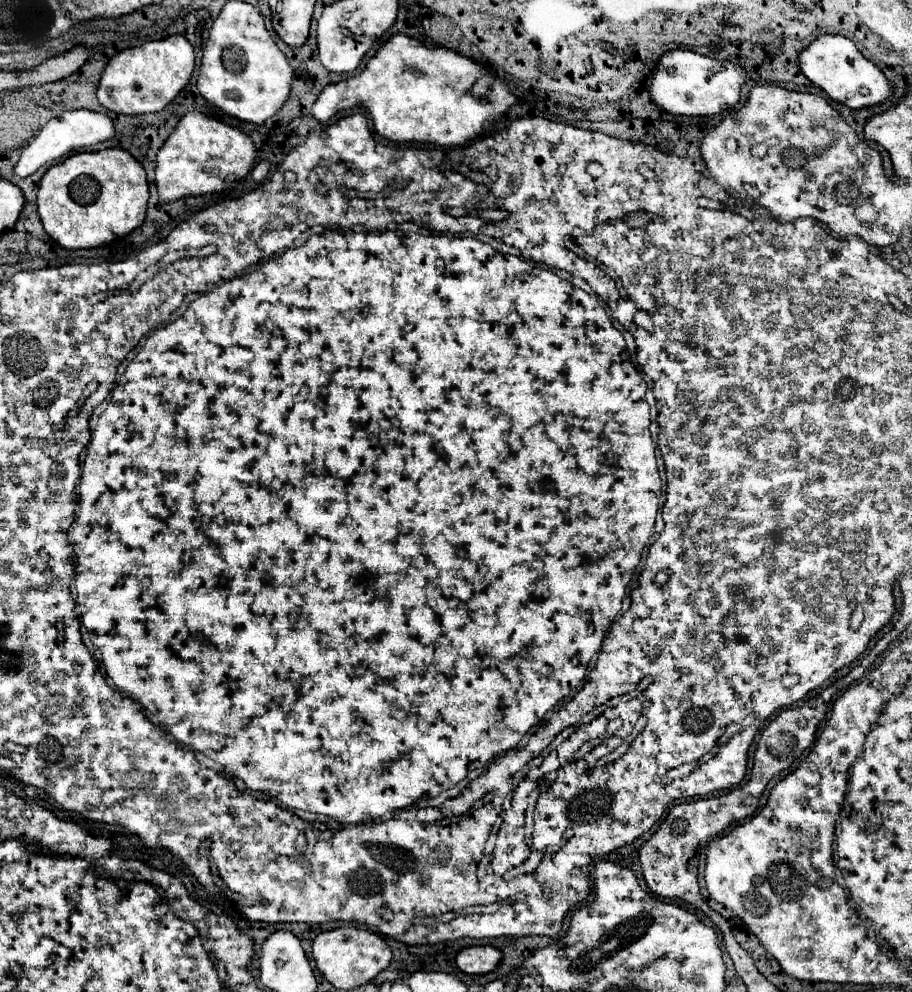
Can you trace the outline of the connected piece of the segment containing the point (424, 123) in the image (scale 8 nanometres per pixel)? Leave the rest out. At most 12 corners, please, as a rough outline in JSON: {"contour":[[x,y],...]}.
{"contour":[[394,34],[312,106],[390,142],[462,144],[516,104],[454,50]]}

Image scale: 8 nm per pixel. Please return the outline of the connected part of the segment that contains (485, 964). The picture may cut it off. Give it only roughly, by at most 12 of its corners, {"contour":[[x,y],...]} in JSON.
{"contour":[[468,946],[456,954],[466,974],[488,974],[498,966],[494,946]]}

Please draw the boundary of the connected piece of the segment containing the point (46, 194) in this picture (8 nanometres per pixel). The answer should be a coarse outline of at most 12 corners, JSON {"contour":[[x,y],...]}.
{"contour":[[122,148],[80,152],[38,186],[46,234],[100,248],[146,218],[148,180]]}

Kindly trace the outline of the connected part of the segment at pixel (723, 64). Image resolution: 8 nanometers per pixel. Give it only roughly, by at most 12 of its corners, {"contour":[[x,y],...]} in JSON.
{"contour":[[688,50],[660,58],[652,102],[714,116],[740,102],[748,72]]}

